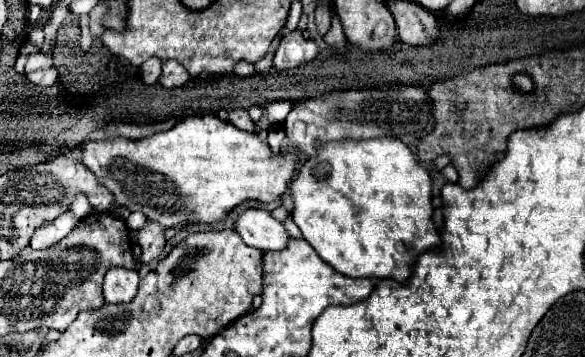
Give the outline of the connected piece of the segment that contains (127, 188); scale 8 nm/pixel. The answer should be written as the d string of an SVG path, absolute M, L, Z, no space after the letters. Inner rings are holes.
M187 116L171 130L157 132L147 138L129 140L117 136L101 142L87 142L73 150L79 152L79 162L99 178L99 184L109 188L109 192L115 196L115 210L141 210L149 220L157 220L165 228L181 222L217 222L243 200L271 202L281 198L293 178L297 164L297 154L275 156L271 148L255 134L241 132L217 116Z

